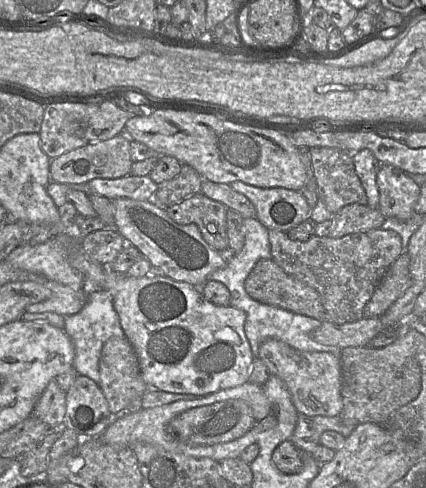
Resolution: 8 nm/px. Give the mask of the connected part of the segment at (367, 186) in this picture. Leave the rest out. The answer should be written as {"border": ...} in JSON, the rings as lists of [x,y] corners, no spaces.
{"border":[[[363,149],[351,154],[355,171],[368,199],[368,206],[379,208],[379,192],[376,183],[377,173],[381,163],[368,149]]]}

